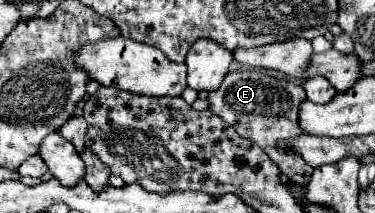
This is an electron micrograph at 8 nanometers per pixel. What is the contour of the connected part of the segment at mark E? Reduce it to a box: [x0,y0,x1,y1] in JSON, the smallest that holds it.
[209,70,311,186]

